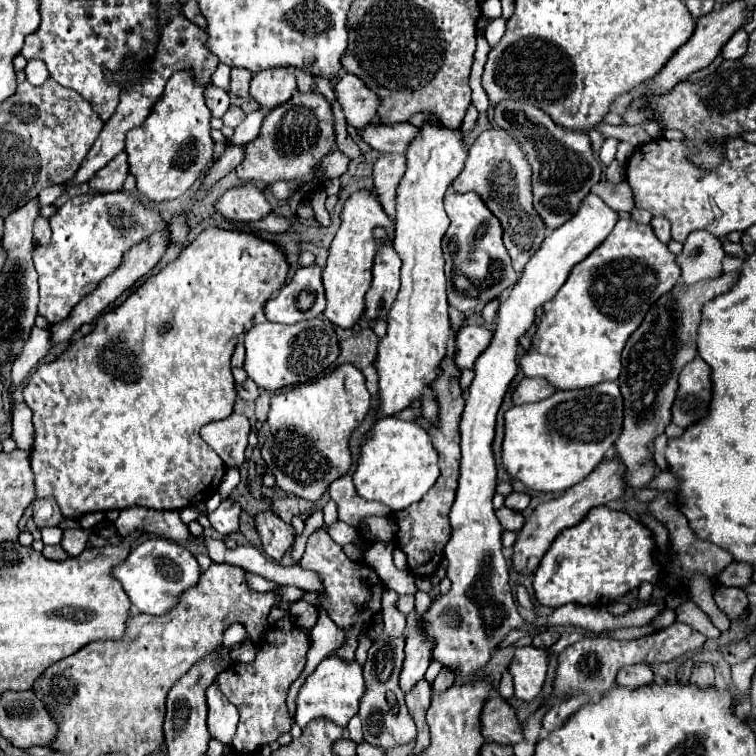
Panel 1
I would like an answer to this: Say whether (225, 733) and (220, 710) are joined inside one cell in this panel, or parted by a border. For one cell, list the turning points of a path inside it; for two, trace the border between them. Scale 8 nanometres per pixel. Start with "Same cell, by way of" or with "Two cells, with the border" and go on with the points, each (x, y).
Same cell, by way of (222, 722)

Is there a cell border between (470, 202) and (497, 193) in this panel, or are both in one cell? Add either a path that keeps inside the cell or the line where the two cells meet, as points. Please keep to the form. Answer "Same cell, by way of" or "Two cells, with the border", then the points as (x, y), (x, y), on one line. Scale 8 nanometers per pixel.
Two cells, with the border (455, 192), (467, 193), (468, 191), (476, 191), (492, 210), (492, 213), (498, 216), (503, 229), (503, 242), (510, 254), (514, 271), (516, 271)

